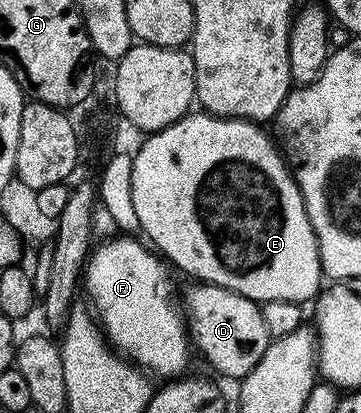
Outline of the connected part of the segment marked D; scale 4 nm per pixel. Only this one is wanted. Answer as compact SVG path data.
M205 282L191 283L184 300L184 319L193 347L222 376L231 376L234 382L250 373L264 358L271 337L264 326L264 314L259 301L250 300L227 288Z

